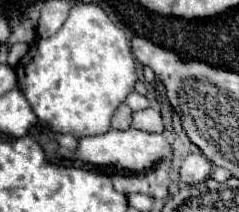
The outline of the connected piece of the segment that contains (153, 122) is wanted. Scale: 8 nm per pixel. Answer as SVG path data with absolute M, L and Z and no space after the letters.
M155 107L133 113L133 129L147 131L147 133L161 133L163 131L161 113Z

